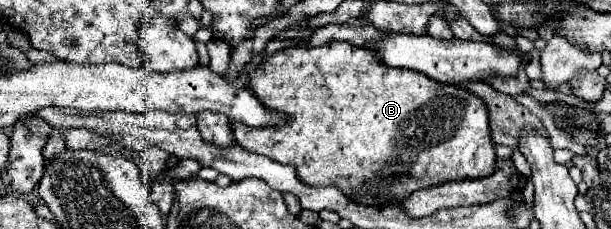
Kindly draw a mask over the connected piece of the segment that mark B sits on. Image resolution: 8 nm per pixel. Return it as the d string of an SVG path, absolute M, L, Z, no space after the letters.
M329 41L321 47L297 47L295 45L295 47L287 47L283 51L277 51L265 63L261 63L253 71L249 71L247 89L257 93L257 97L261 97L261 101L265 101L265 105L269 105L269 109L277 109L279 113L287 113L289 121L285 121L285 125L281 125L277 129L249 129L247 125L241 125L239 121L231 121L235 141L251 153L271 157L277 163L293 165L297 171L297 177L303 183L309 183L311 187L335 185L351 201L359 203L359 205L369 205L369 207L399 205L401 201L405 201L405 197L409 197L411 193L415 193L419 189L427 189L427 187L433 187L433 185L439 185L445 181L457 181L457 179L465 181L465 177L481 179L481 177L487 177L495 171L497 157L495 157L495 147L493 147L493 141L489 135L489 113L487 113L485 103L479 97L475 97L473 93L469 93L465 89L443 89L443 85L439 81L433 81L433 79L429 79L417 71L385 67L383 63L379 63L379 59L369 49L355 47L347 41Z

